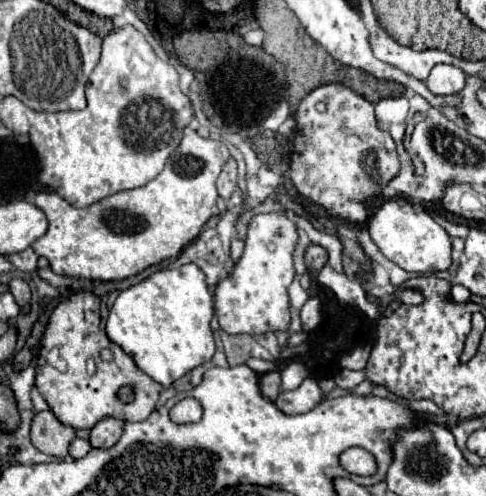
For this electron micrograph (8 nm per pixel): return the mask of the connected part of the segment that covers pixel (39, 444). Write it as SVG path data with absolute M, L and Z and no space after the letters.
M51 411L35 413L31 423L31 441L39 451L65 459L73 439L75 429L59 423Z

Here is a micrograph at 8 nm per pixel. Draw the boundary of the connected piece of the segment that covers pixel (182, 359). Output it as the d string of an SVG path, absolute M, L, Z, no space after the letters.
M187 263L179 269L155 271L141 283L121 291L109 311L107 337L131 355L137 367L153 381L169 387L175 379L213 357L213 313L213 297L207 289L205 273L195 263Z

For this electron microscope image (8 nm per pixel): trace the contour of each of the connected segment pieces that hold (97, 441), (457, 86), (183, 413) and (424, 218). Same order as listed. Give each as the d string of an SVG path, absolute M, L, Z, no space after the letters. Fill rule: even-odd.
M105 417L101 419L93 429L91 429L91 445L93 447L103 447L103 449L109 449L113 447L119 437L123 435L123 421L121 419L115 419L115 417Z
M437 65L427 79L427 87L433 95L451 95L463 89L465 79L467 75L461 69L453 65Z
M183 399L170 410L170 419L177 424L189 424L197 421L201 413L201 405L197 399Z
M397 197L383 201L369 217L367 231L379 251L405 271L435 273L445 271L451 265L451 237L421 205L409 199Z

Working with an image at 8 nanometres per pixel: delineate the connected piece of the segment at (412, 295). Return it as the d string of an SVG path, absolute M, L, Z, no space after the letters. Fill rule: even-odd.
M407 289L403 291L396 299L399 303L405 303L405 305L419 305L423 301L423 295L419 291L413 291L413 289Z

